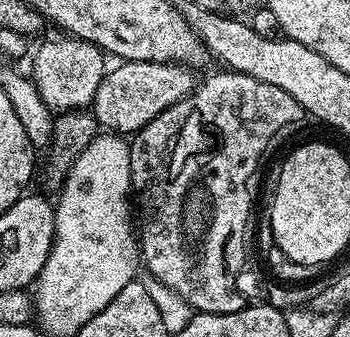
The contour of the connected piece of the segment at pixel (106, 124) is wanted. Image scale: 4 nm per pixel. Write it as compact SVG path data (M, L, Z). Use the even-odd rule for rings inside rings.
M128 60L116 65L104 76L101 86L97 86L95 97L89 105L100 129L111 134L138 132L150 120L157 118L157 114L172 108L177 101L187 99L197 87L197 79L191 73L194 71L182 64Z

